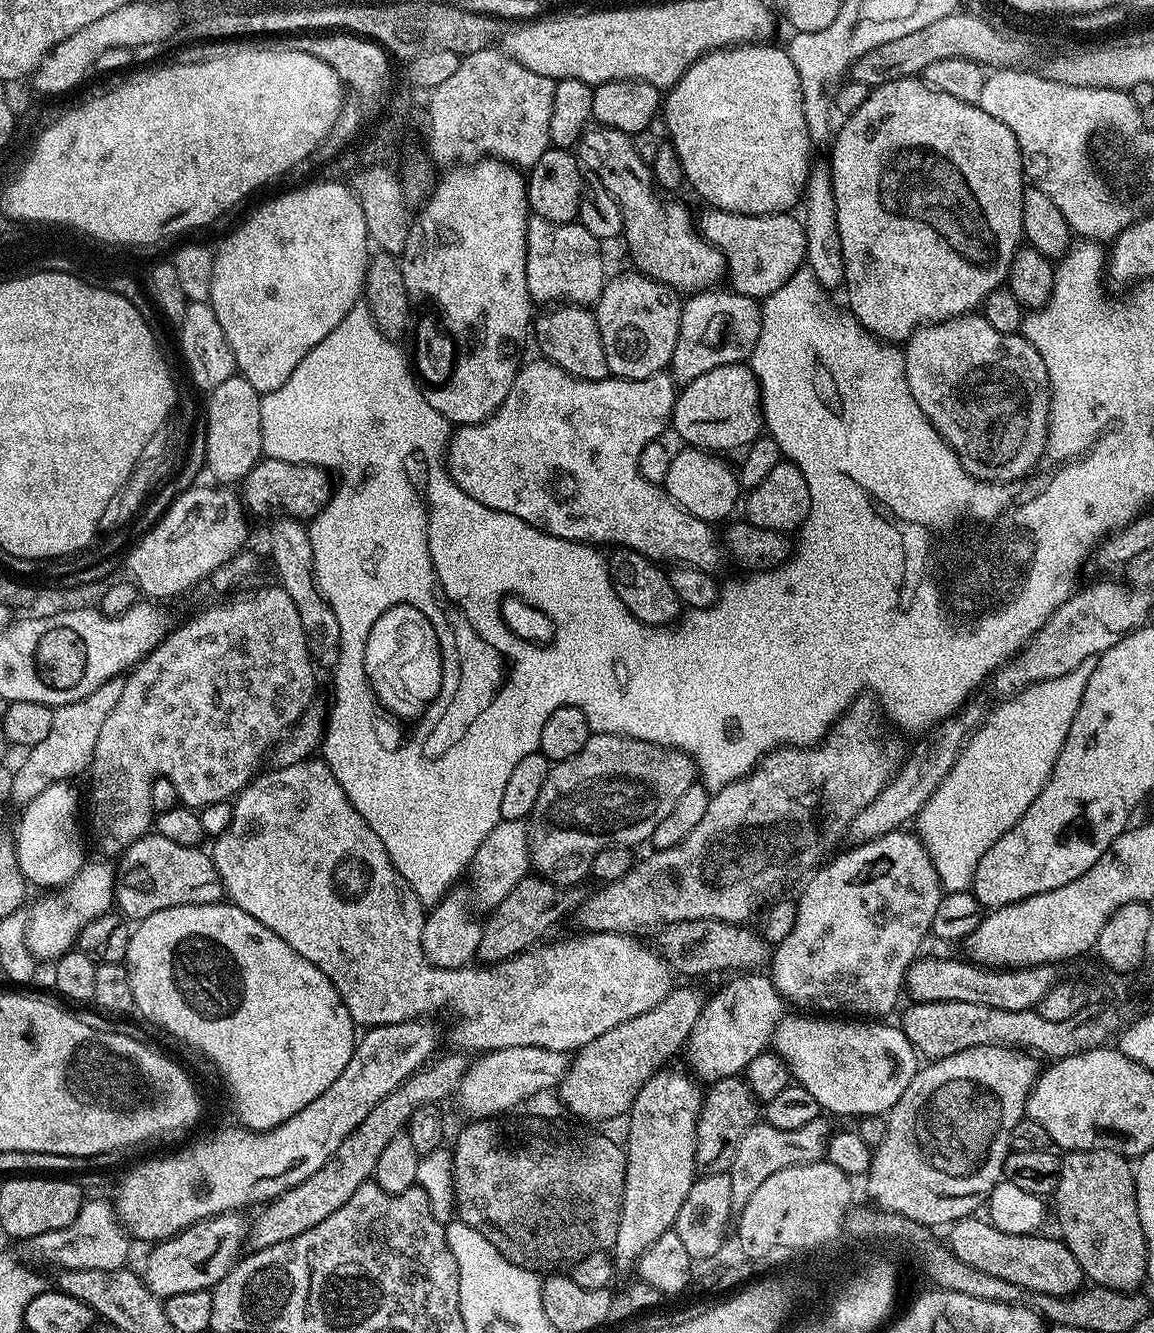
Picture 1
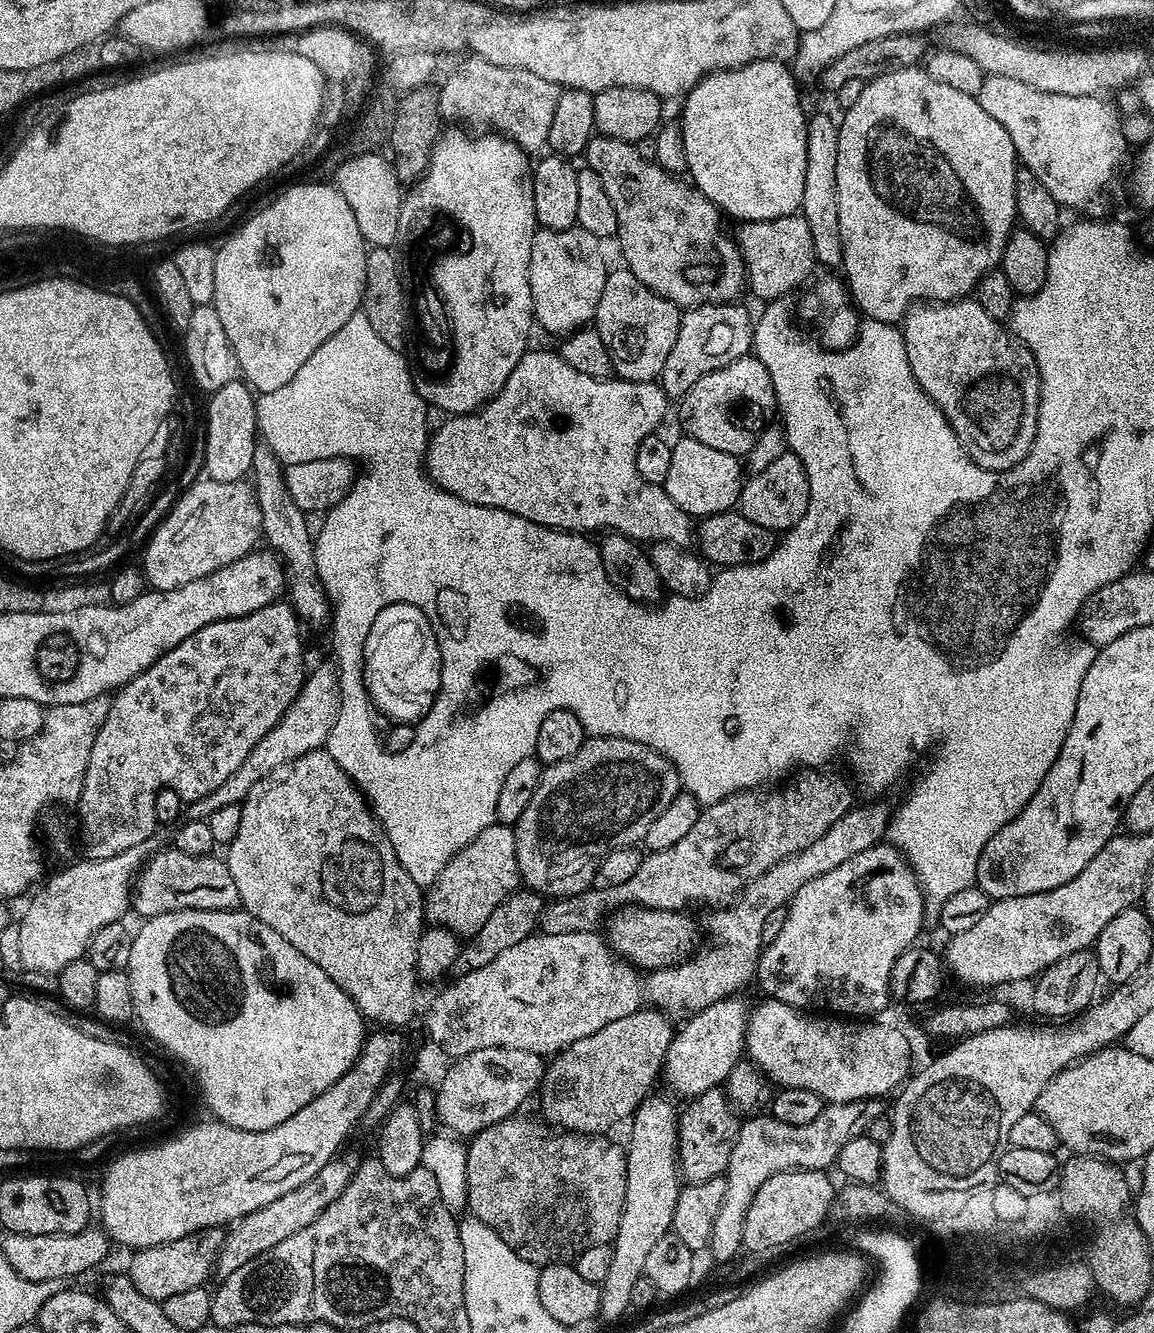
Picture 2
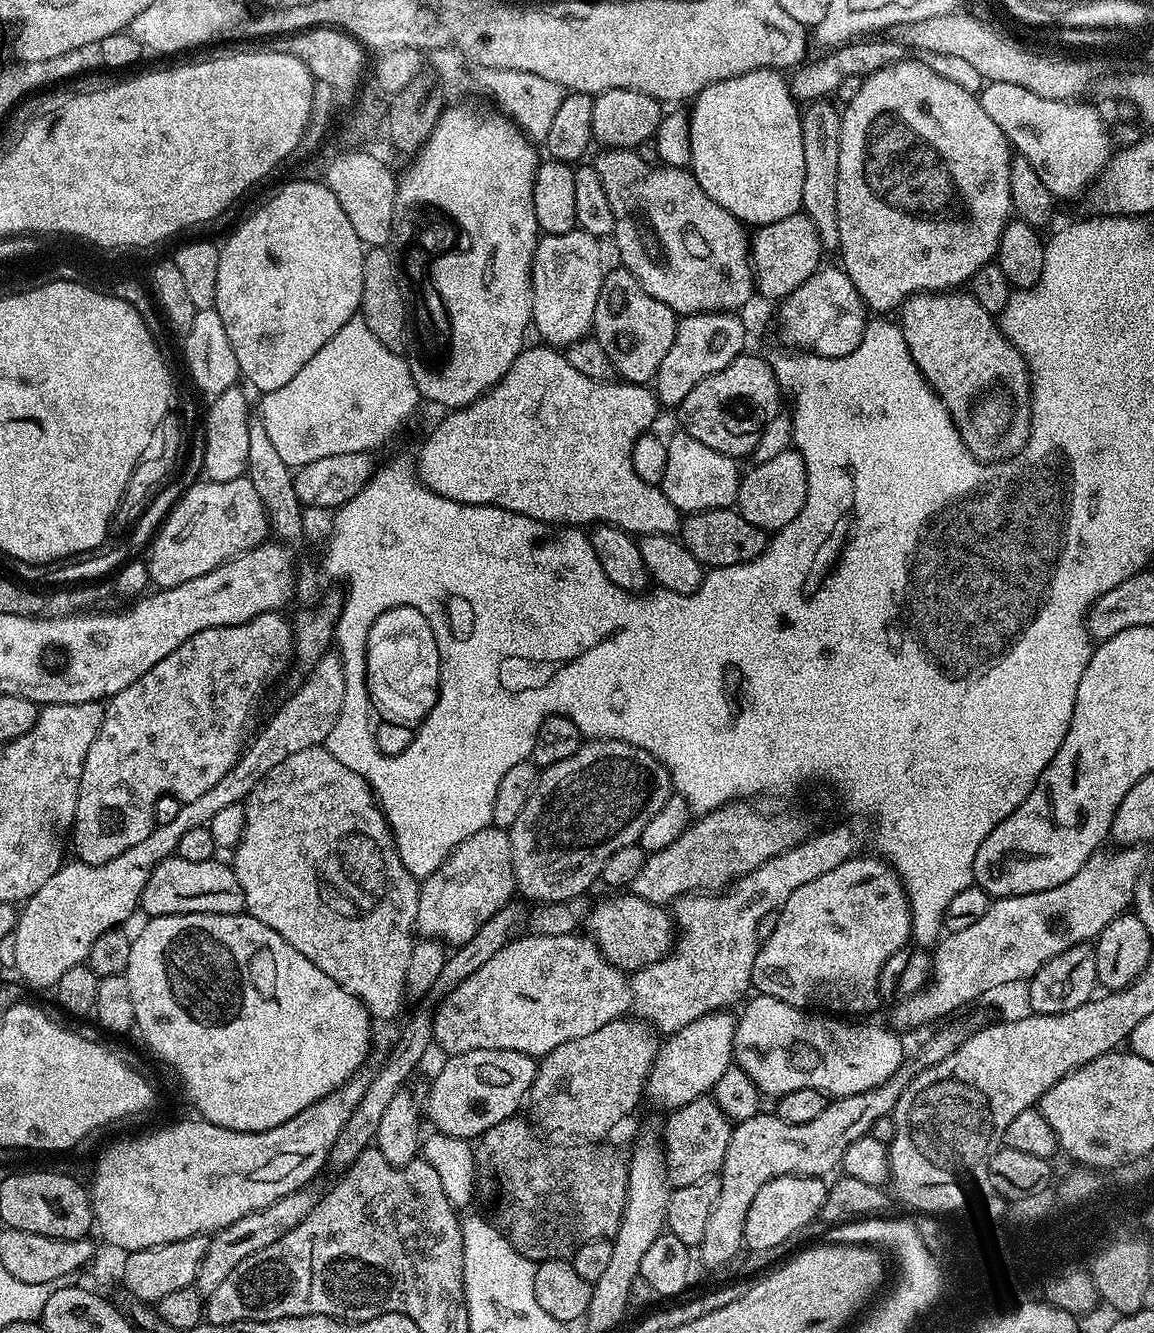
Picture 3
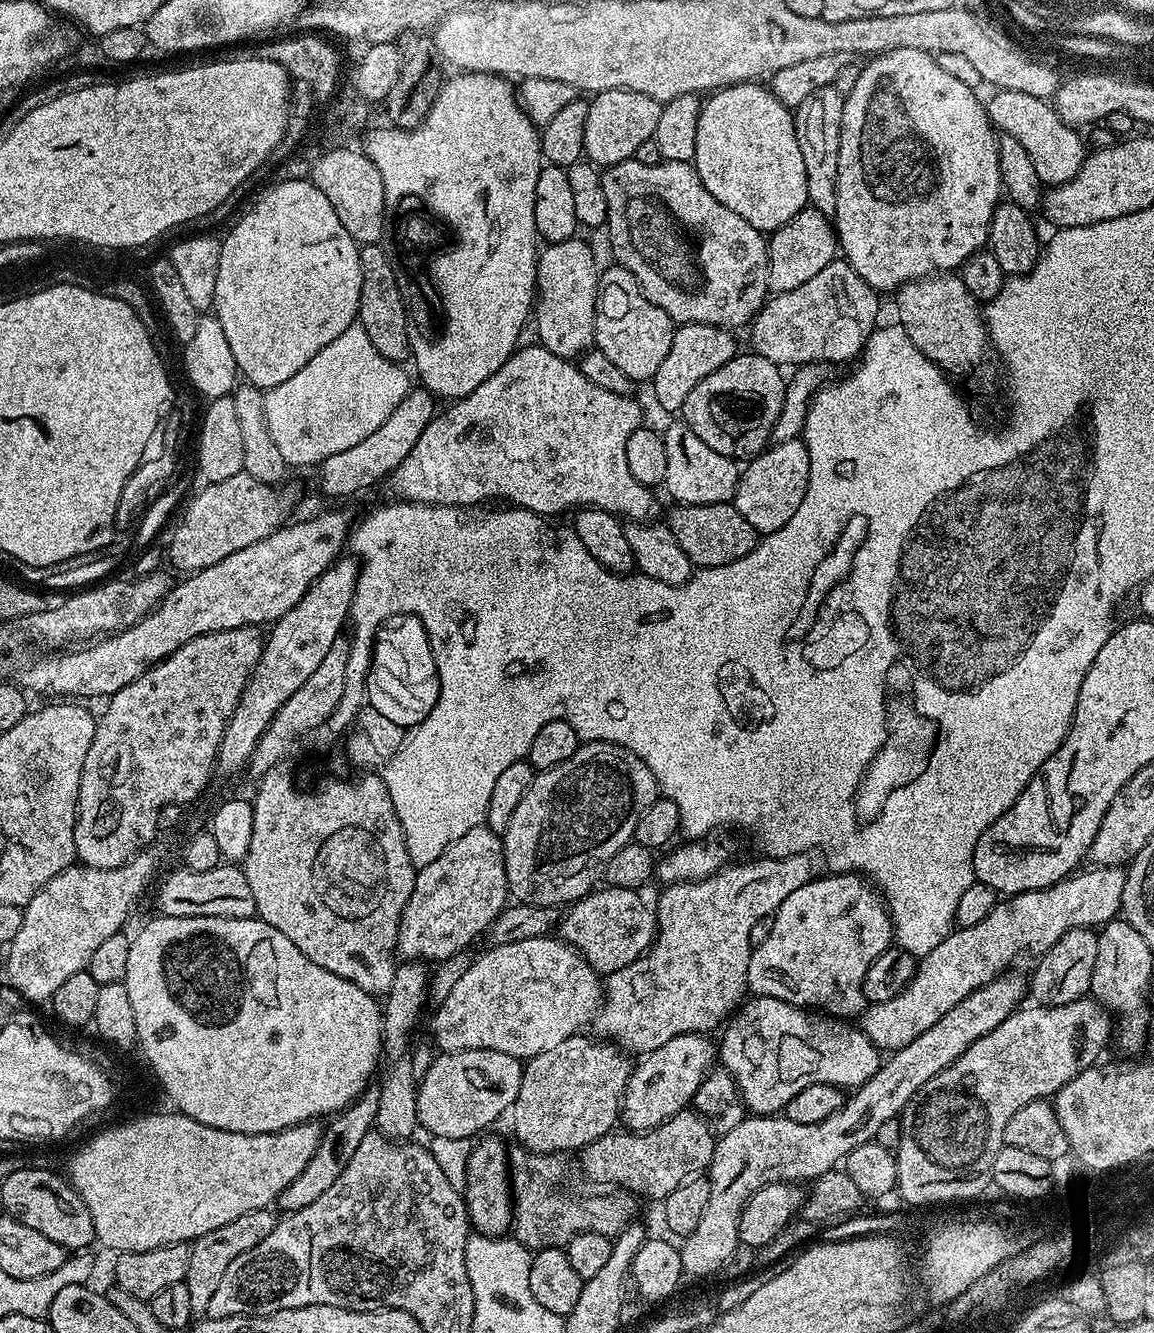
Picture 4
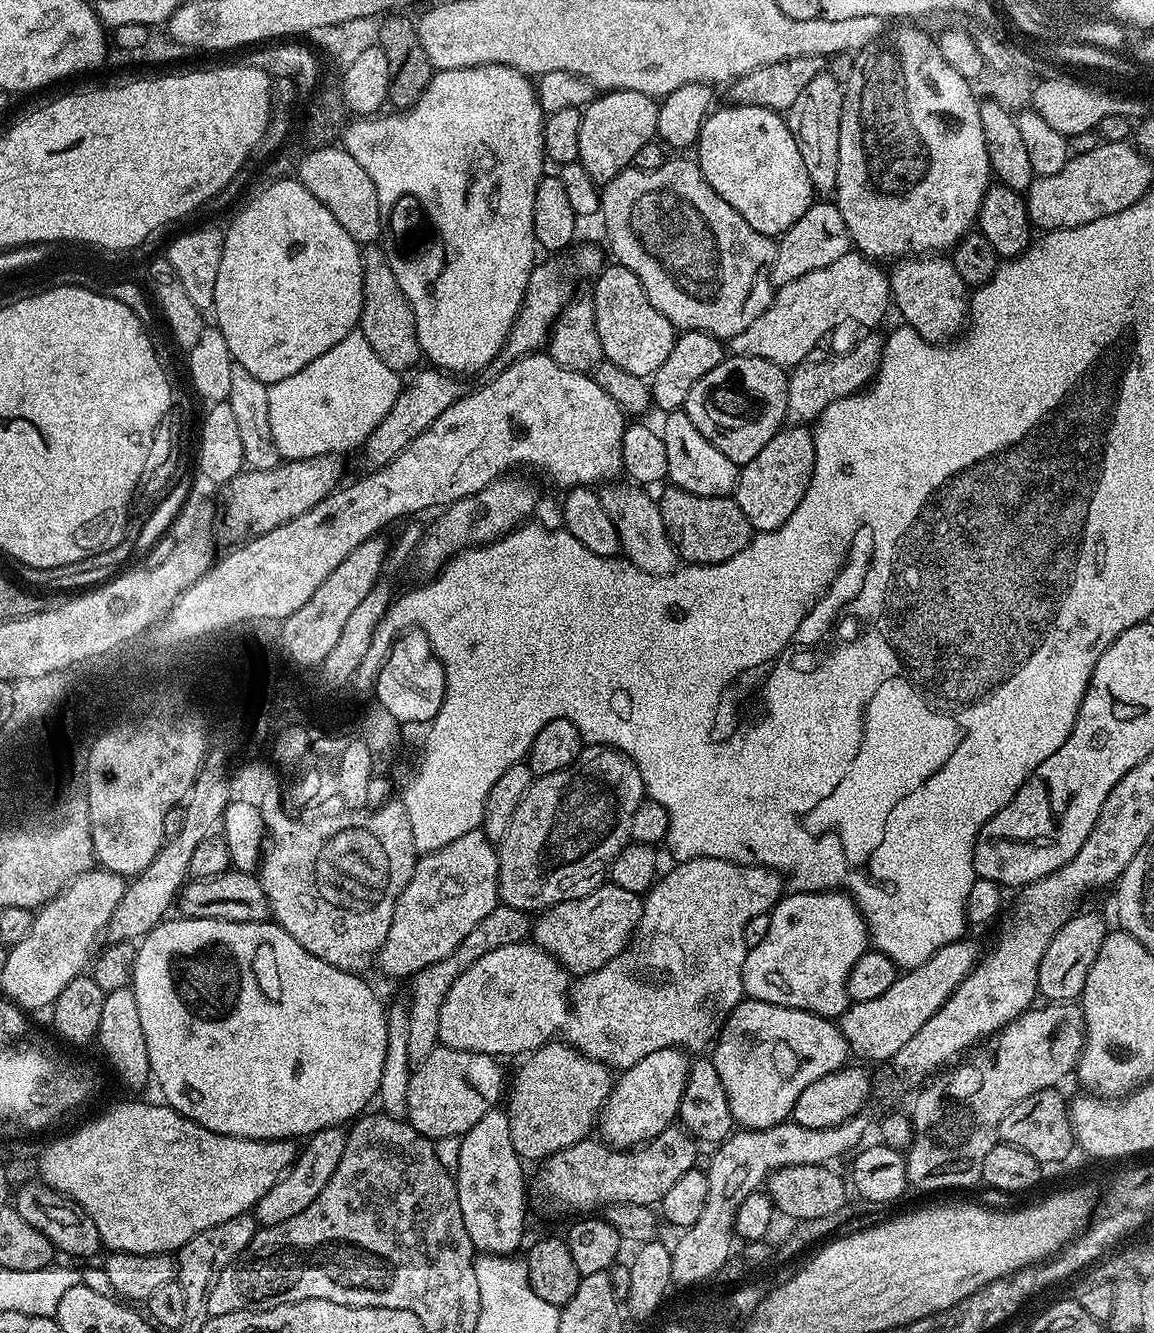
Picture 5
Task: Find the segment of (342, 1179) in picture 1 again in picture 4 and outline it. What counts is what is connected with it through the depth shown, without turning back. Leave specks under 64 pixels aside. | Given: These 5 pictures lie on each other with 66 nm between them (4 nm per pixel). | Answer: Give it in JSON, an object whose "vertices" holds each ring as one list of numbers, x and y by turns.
{"vertices":[[271,1207,250,1210,250,1214,242,1214,242,1218,238,1218,226,1226,218,1226,218,1230,210,1230,210,1234,202,1234,197,1240,191,1241,186,1283,190,1290,193,1317,207,1317,210,1298,214,1298,214,1290,218,1290,218,1282,222,1282,222,1274,226,1274,230,1262,234,1262,234,1258,238,1258,238,1254,246,1254,246,1250,258,1246,258,1242,262,1242,262,1238,266,1238,274,1230,278,1216,275,1211,273,1211,274,1213,272,1211]]}

